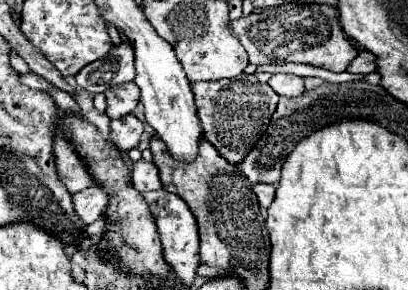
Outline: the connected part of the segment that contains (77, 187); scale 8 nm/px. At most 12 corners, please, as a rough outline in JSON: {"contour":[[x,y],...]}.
{"contour":[[55,136],[53,156],[59,178],[75,194],[91,186],[75,148]]}

